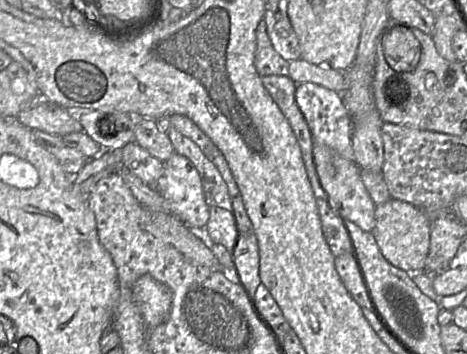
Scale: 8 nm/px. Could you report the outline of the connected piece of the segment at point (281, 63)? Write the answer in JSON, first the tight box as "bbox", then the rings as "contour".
{"bbox":[255,20,289,77],"contour":[[[263,20],[256,29],[255,67],[260,77],[289,75],[289,62],[274,49]]]}

